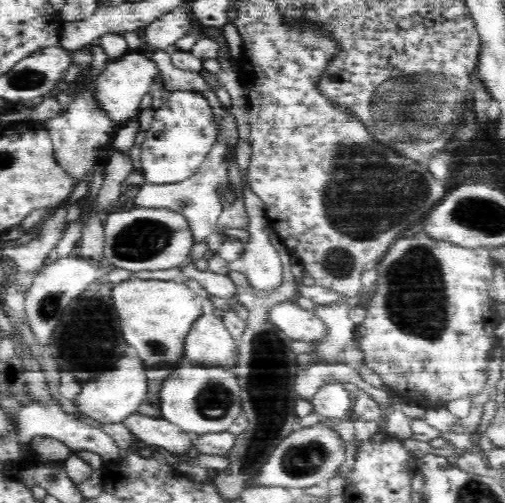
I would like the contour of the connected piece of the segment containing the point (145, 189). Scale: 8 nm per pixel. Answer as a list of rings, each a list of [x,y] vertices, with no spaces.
[[[238,135],[235,144],[231,144],[228,139],[218,137],[212,146],[211,152],[203,160],[199,171],[189,179],[176,184],[150,184],[145,182],[140,186],[134,198],[136,205],[147,207],[167,208],[181,214],[187,220],[193,243],[203,241],[210,233],[215,233],[216,223],[222,211],[222,203],[217,198],[219,181],[227,179],[227,166],[234,159],[235,149],[238,145]]]

